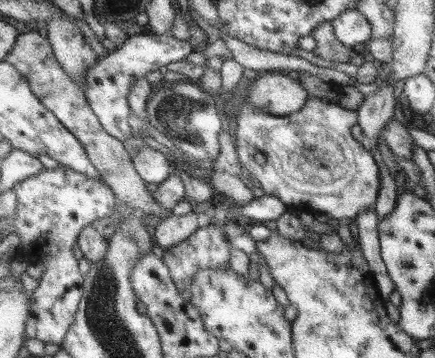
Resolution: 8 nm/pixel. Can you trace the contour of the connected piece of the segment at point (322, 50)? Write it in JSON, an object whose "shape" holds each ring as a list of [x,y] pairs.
{"shape":[[[324,22],[319,25],[309,36],[316,41],[316,48],[313,53],[334,62],[348,63],[357,58],[351,47],[344,46],[334,35],[334,28],[331,22]]]}

